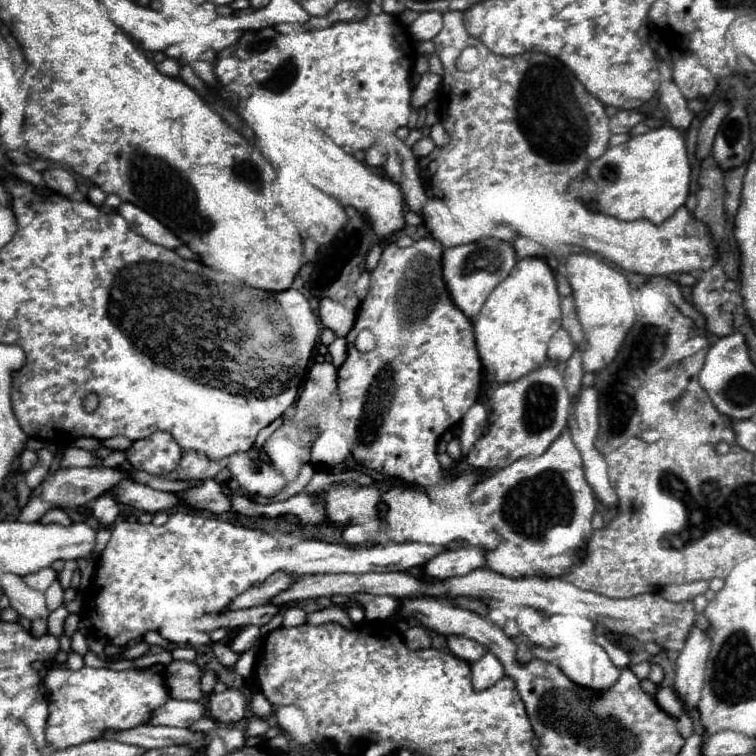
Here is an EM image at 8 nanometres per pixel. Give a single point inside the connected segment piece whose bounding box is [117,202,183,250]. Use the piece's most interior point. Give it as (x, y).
(143, 223)

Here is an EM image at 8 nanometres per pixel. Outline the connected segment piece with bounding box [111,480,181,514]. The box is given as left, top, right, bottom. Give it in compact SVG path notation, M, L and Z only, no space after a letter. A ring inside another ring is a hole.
M125 480L121 482L121 486L115 486L111 490L111 494L115 498L119 498L119 502L135 508L135 510L143 510L143 512L161 512L161 510L169 510L181 504L181 498L175 492L159 492L153 490L151 486L139 484L135 480Z

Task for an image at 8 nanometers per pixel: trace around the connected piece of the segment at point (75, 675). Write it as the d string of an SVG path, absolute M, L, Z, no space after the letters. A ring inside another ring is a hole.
M153 664L145 670L109 670L109 668L89 668L81 670L51 668L43 680L47 688L47 742L55 750L65 750L89 740L97 740L107 730L129 730L139 724L147 724L153 710L163 706L171 696L163 676L165 666Z

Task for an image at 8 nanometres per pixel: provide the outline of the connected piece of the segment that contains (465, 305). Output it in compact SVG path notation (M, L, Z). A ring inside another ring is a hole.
M481 238L479 242L471 242L465 246L453 246L447 248L443 254L443 278L447 282L447 288L451 292L451 298L455 306L469 318L473 320L479 312L481 306L485 304L485 298L493 292L493 288L503 282L513 266L517 264L515 250L509 242L497 240L497 238Z

